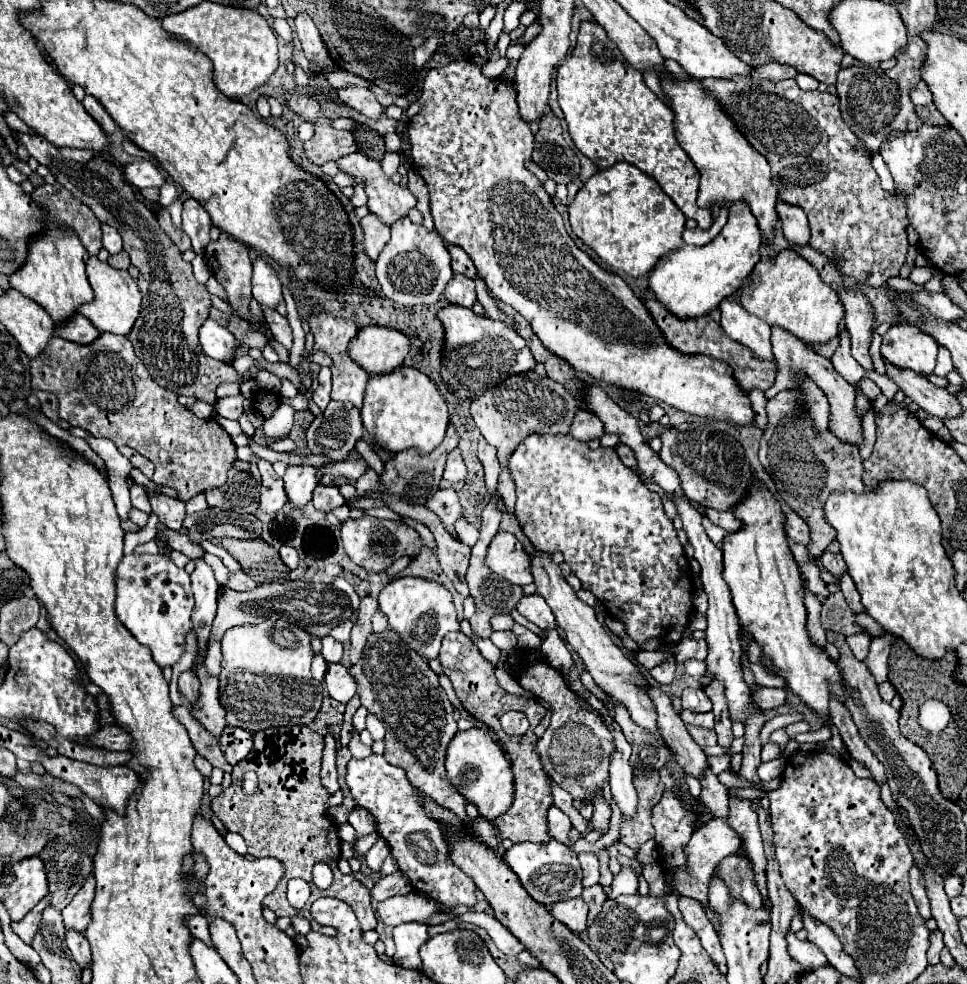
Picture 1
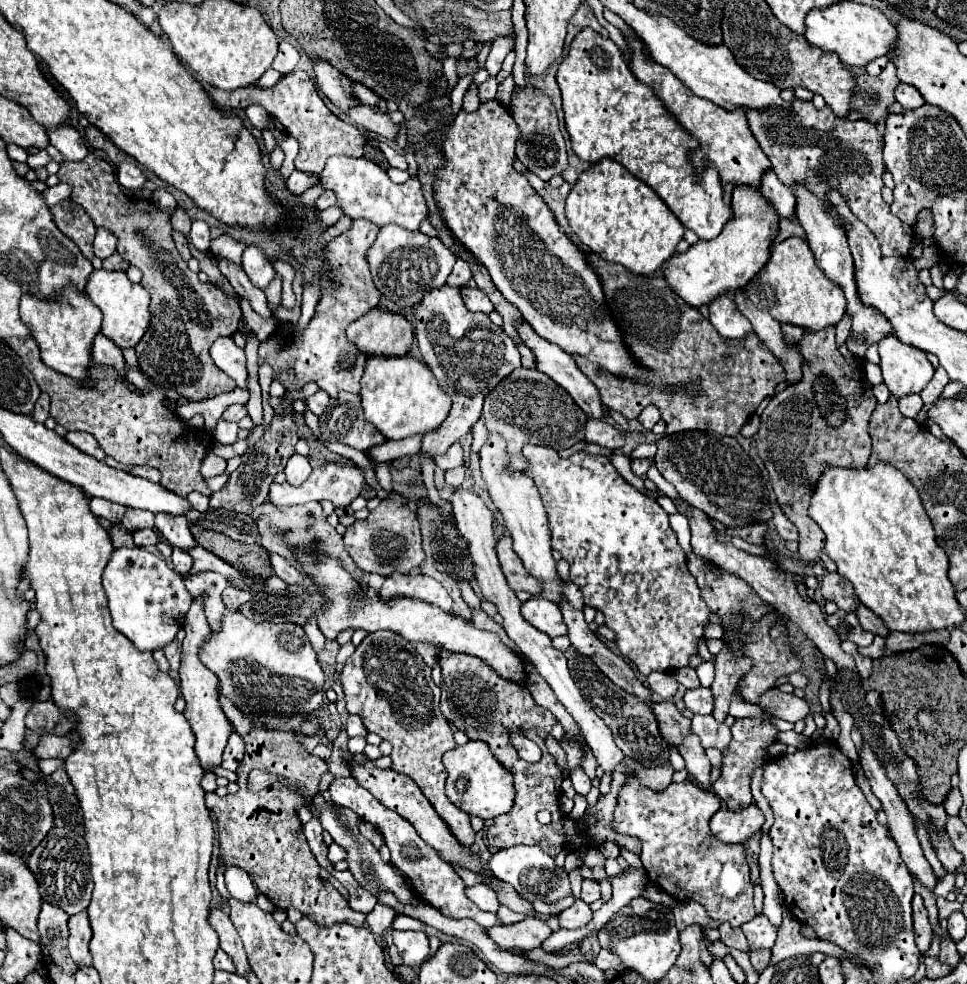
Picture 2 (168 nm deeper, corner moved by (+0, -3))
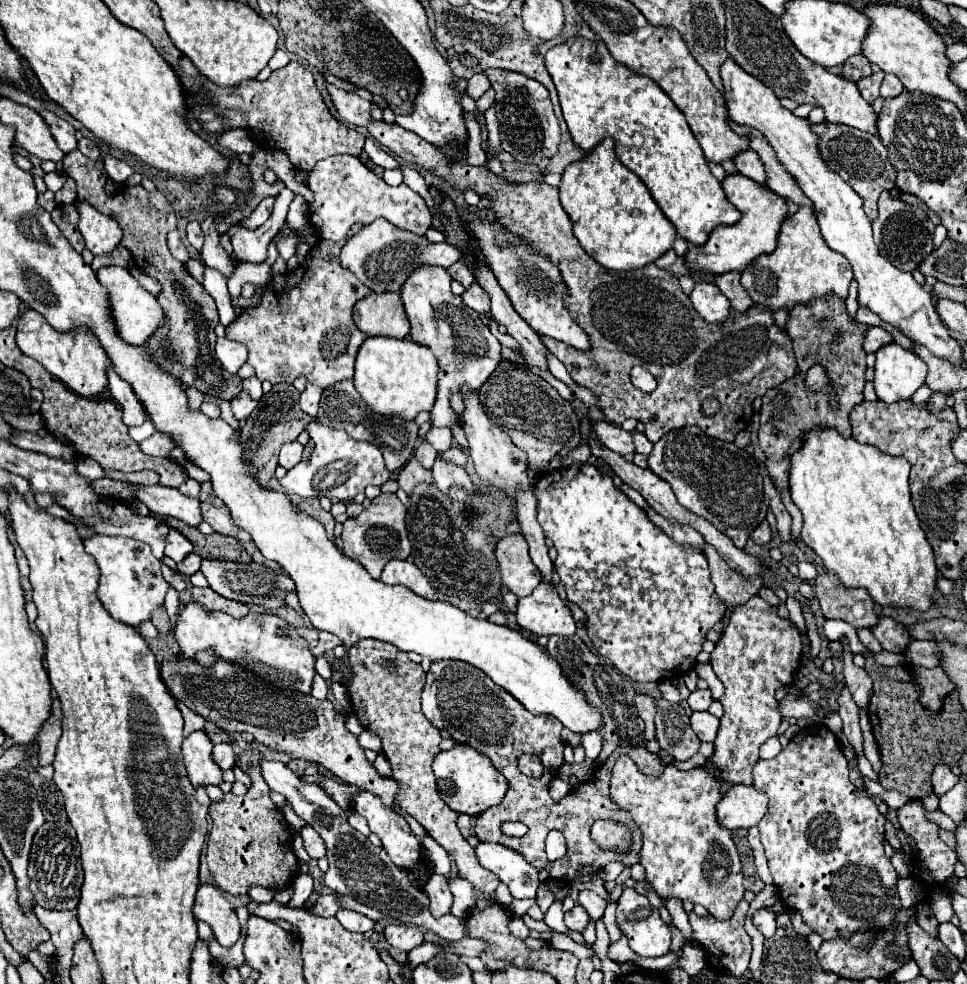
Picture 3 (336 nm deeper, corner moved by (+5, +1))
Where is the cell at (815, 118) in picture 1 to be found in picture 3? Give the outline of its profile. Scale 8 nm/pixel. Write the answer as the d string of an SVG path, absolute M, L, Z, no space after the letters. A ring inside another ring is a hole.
M810 123L810 129L818 137L818 149L830 171L842 175L846 183L852 185L852 189L862 197L864 211L870 221L876 221L878 217L878 197L882 191L894 187L894 167L888 163L886 147L882 145L878 135L840 125L840 123Z

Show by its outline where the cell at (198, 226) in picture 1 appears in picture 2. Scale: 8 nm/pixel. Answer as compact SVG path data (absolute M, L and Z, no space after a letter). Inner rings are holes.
M193 221L191 225L191 241L199 251L209 251L209 225L205 221Z

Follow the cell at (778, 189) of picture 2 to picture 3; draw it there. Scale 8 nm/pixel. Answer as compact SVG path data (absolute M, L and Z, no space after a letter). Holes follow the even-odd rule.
M748 149L746 153L736 155L734 157L734 165L738 167L740 175L744 175L744 177L760 183L760 185L766 185L766 171L764 171L762 159L752 149Z

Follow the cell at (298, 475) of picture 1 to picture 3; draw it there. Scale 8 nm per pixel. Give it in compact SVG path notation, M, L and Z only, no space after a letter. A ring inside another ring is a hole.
M298 441L282 445L282 449L280 449L280 465L284 469L292 469L300 461L302 461L302 445Z

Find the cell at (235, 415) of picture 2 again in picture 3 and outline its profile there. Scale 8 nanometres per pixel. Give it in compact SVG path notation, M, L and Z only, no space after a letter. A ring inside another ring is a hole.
M240 391L240 395L236 395L236 397L230 401L230 405L232 405L232 411L234 411L234 417L236 417L236 419L246 419L246 417L254 411L256 401L250 399L248 393Z

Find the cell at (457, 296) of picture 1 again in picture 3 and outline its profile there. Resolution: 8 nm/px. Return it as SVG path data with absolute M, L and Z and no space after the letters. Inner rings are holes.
M472 283L472 285L462 293L462 301L464 301L464 305L472 307L472 309L478 311L478 313L488 313L488 311L490 311L490 299L488 299L486 291L484 291L478 283Z

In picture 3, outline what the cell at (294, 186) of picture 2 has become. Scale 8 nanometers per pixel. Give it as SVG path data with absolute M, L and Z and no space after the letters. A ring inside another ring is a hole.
M282 189L276 195L276 203L274 203L274 211L268 217L268 221L264 225L260 225L254 231L242 229L238 225L230 227L230 239L232 239L232 247L234 247L234 255L240 263L262 263L266 259L266 247L270 243L270 239L280 231L280 227L286 221L286 213L288 213L288 205L294 199L294 193L290 189Z

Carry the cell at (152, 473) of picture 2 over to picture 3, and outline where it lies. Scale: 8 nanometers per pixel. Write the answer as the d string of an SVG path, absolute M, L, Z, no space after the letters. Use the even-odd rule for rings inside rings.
M106 471L106 477L114 481L126 481L134 485L156 485L158 473L154 471L138 471L138 473L122 473L122 471Z

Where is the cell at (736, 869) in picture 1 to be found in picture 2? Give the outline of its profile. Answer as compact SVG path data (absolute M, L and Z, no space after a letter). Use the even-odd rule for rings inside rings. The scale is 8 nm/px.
M627 771L627 781L619 791L617 807L613 811L613 831L621 835L635 835L643 843L643 867L651 883L669 893L675 901L697 901L707 909L707 915L717 921L727 921L731 927L741 927L755 917L753 907L753 883L749 879L749 865L745 859L745 849L739 843L719 843L711 837L709 821L721 809L721 799L707 789L701 789L695 781L685 779L683 783L671 783L663 791L651 791L641 785L633 771Z

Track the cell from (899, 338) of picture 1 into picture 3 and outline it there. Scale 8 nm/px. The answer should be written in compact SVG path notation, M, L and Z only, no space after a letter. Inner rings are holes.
M888 343L876 351L874 389L880 401L894 403L910 399L924 385L928 375L926 363L914 353L896 343Z

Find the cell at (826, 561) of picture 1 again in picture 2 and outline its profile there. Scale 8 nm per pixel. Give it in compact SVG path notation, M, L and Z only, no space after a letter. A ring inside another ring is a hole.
M829 573L827 577L823 577L819 583L819 591L821 591L823 599L833 601L841 611L853 613L859 607L859 599L857 599L851 583L847 579L843 579L839 573Z

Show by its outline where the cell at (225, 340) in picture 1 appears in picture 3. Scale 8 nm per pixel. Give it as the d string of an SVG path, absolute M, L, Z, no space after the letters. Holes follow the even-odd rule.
M226 337L216 339L216 357L228 373L234 375L246 363L246 355L248 355L248 351L242 343L230 341Z

